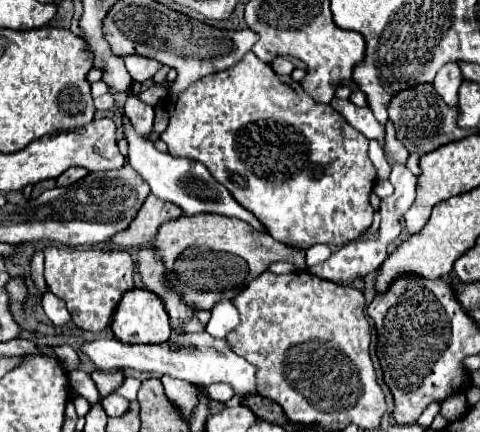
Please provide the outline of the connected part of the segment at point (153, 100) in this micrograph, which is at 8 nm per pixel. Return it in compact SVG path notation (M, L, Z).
M154 84L146 91L141 92L138 97L143 102L146 102L151 106L156 107L160 104L161 100L166 97L167 94L168 93L163 87L156 87L156 84Z

